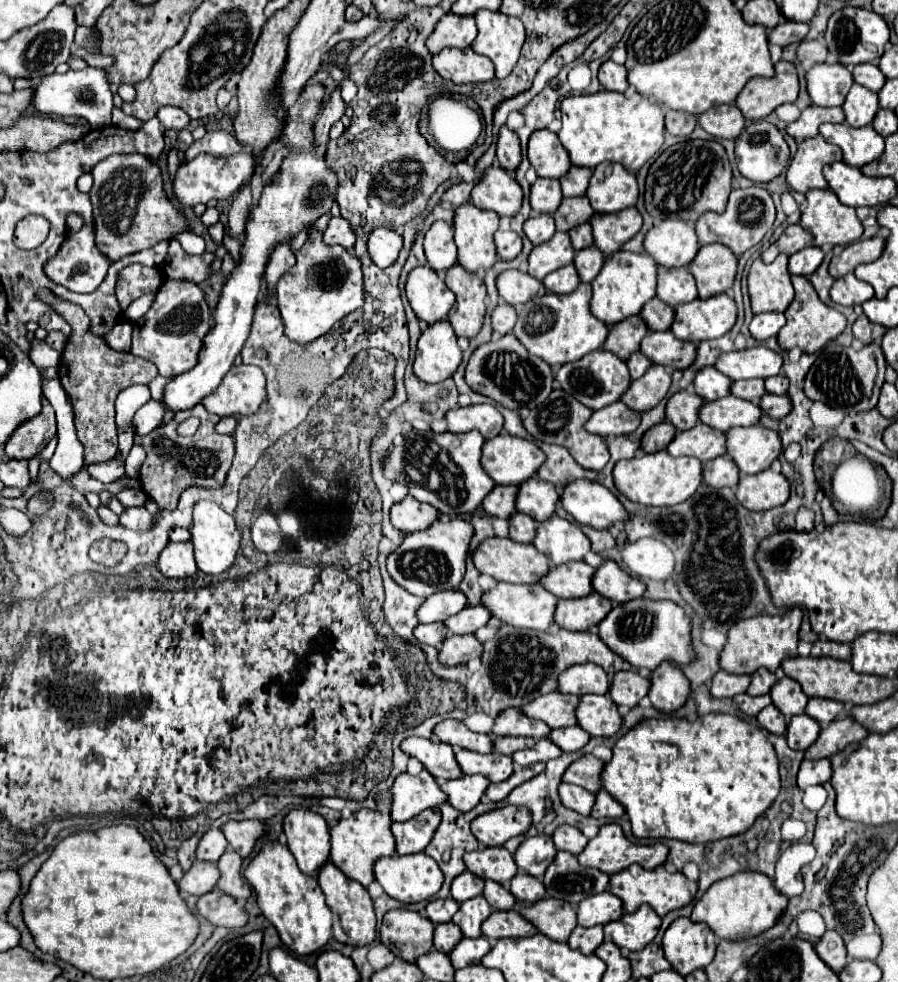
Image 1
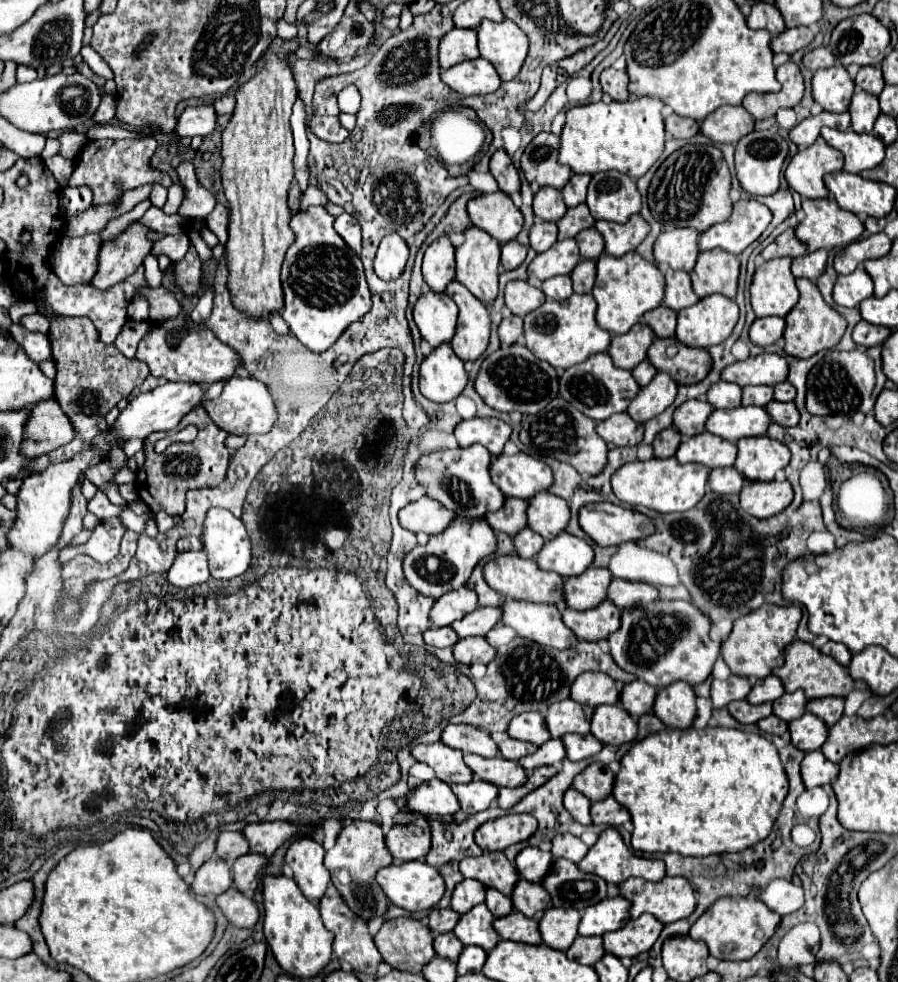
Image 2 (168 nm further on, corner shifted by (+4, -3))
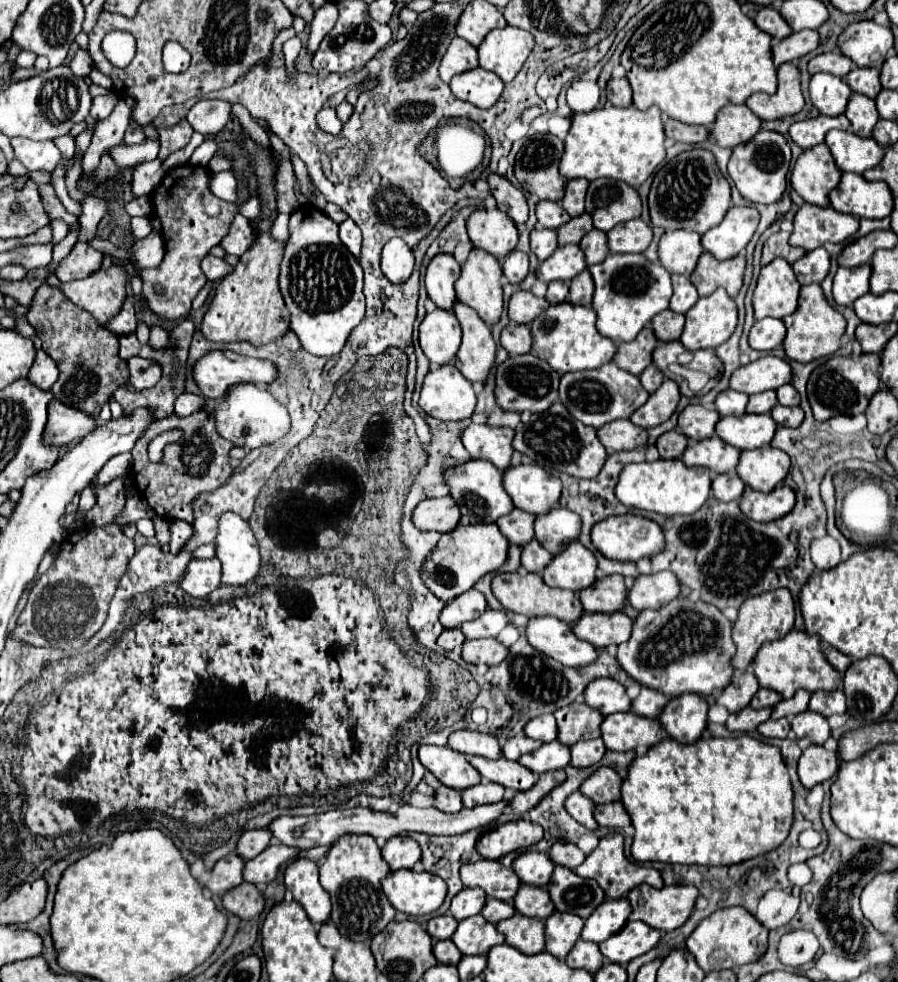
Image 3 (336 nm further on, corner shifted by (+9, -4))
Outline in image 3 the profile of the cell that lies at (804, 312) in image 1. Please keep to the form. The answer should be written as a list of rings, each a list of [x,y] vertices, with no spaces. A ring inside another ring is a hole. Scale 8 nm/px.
[[[809,284],[801,288],[799,308],[791,316],[785,316],[783,322],[787,326],[787,336],[783,340],[785,354],[789,360],[797,360],[797,362],[813,362],[817,358],[837,352],[841,346],[841,336],[845,334],[843,314],[829,306],[819,284]]]

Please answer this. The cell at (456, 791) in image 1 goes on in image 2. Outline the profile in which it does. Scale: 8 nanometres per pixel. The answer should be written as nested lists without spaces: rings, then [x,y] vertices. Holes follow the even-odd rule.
[[[472,779],[470,783],[464,783],[464,785],[452,783],[450,789],[456,793],[458,803],[460,803],[460,809],[466,815],[472,815],[472,813],[478,813],[478,811],[488,809],[490,803],[498,795],[496,785],[492,785],[488,781],[482,781],[482,779]]]

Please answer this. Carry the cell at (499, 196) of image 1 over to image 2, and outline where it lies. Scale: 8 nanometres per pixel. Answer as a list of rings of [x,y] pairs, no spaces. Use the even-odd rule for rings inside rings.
[[[504,191],[470,199],[468,215],[472,219],[472,225],[488,231],[500,243],[512,241],[522,227],[522,213]]]

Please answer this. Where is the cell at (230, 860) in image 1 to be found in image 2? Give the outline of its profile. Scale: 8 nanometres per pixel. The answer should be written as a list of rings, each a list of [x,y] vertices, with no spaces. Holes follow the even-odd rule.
[[[242,855],[238,857],[234,863],[232,863],[232,879],[234,879],[234,887],[248,895],[248,897],[254,897],[256,889],[258,889],[258,875],[260,875],[260,869],[268,863],[266,857],[260,857],[260,855]]]

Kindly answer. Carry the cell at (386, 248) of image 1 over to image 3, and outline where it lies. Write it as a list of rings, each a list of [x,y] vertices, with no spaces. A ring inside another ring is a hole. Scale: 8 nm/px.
[[[399,238],[389,240],[381,252],[383,274],[393,284],[403,284],[413,274],[413,266],[415,266],[415,256],[413,256],[411,248]]]

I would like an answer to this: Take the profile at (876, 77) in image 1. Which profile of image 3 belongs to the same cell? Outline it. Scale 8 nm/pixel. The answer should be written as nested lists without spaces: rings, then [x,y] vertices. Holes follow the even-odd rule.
[[[853,68],[845,76],[847,84],[851,86],[853,92],[865,94],[869,98],[875,98],[881,92],[881,82],[879,82],[879,70],[877,68]]]

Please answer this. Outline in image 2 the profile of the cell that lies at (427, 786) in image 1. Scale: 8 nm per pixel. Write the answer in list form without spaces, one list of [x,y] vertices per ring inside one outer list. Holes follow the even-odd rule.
[[[430,779],[410,791],[404,811],[416,815],[452,815],[460,809],[456,795],[440,779]]]

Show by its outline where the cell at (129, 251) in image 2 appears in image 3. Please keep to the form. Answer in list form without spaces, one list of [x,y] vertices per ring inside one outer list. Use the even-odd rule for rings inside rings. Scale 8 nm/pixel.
[[[111,266],[109,270],[97,270],[89,278],[75,280],[71,284],[59,282],[55,276],[47,278],[47,284],[59,284],[65,296],[87,310],[101,326],[119,314],[125,294],[125,268]]]

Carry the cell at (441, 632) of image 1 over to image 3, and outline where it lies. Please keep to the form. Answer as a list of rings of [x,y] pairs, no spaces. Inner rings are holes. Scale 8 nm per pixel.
[[[457,628],[457,630],[445,630],[441,636],[439,636],[439,640],[437,640],[437,644],[443,648],[443,650],[447,650],[447,652],[455,652],[455,650],[459,650],[461,646],[463,646],[463,642],[465,642],[465,636],[463,636],[463,632]]]

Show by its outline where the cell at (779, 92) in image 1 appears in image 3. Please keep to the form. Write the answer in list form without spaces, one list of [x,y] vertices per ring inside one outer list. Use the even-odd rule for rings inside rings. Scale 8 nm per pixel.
[[[787,62],[777,70],[777,76],[779,76],[779,88],[773,96],[753,94],[747,98],[747,106],[761,120],[777,120],[777,118],[793,116],[801,112],[801,108],[805,106],[805,100],[801,94],[799,68]]]

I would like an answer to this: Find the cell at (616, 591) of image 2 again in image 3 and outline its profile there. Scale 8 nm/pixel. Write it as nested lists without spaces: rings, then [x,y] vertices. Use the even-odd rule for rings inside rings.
[[[663,570],[649,576],[639,576],[629,590],[629,604],[637,610],[645,608],[663,608],[671,600],[675,600],[681,592],[681,584],[677,574],[671,570]]]

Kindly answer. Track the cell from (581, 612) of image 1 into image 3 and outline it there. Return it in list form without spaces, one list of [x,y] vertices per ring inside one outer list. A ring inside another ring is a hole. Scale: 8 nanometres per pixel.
[[[585,612],[579,622],[575,622],[573,632],[581,640],[595,644],[595,648],[607,648],[611,644],[623,644],[631,638],[633,620],[625,612],[613,614],[589,614]]]

